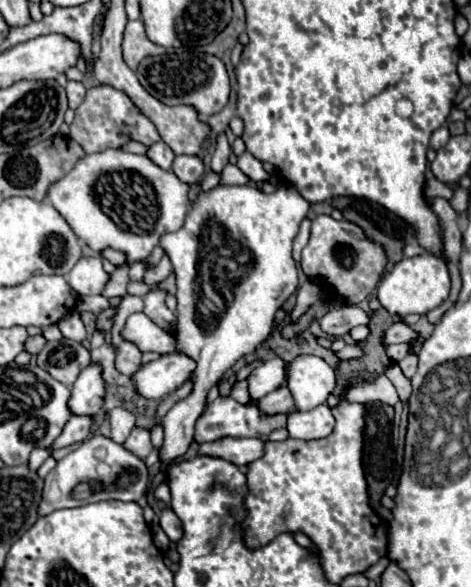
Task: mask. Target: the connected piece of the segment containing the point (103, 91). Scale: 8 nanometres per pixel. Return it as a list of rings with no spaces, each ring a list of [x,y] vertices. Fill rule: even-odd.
[[[98,85],[98,87],[88,89],[86,99],[76,109],[76,117],[70,125],[70,139],[76,141],[84,149],[84,153],[98,153],[98,151],[104,151],[110,147],[118,149],[130,139],[140,141],[144,145],[152,145],[152,143],[160,141],[158,131],[152,125],[152,121],[148,117],[144,117],[132,105],[128,95],[118,89],[112,89],[108,85]]]

